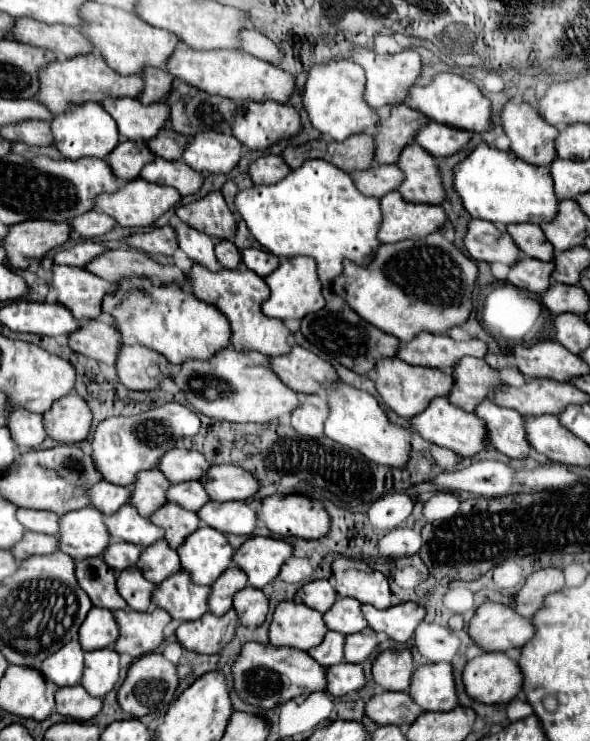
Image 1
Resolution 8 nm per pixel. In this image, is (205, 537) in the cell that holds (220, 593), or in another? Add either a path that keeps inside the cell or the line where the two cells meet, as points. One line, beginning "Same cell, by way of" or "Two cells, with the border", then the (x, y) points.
Two cells, with the border (210, 586), (211, 583), (214, 583), (220, 576), (222, 576), (222, 574), (224, 574), (224, 572), (227, 570), (227, 567), (230, 567), (232, 564)

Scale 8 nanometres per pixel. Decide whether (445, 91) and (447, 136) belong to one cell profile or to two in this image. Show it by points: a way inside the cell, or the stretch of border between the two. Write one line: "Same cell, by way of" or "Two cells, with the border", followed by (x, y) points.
Two cells, with the border (430, 121), (436, 121), (442, 123), (443, 125), (450, 125), (455, 129), (462, 129), (463, 131), (470, 131), (474, 133)

